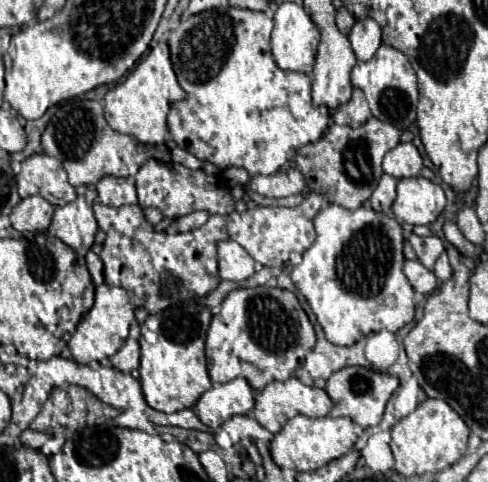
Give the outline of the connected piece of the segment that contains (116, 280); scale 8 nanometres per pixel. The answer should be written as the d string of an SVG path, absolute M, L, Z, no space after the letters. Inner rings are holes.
M94 204L94 216L100 230L106 232L106 240L100 252L104 262L104 282L110 286L122 286L128 292L130 304L134 308L138 308L138 296L152 296L150 290L144 288L144 276L162 280L160 290L156 286L156 294L144 302L148 314L160 314L178 302L184 304L188 300L204 298L220 284L216 246L218 242L230 238L224 216L214 214L202 228L176 234L156 232L154 226L146 220L140 204L128 204L120 208Z

